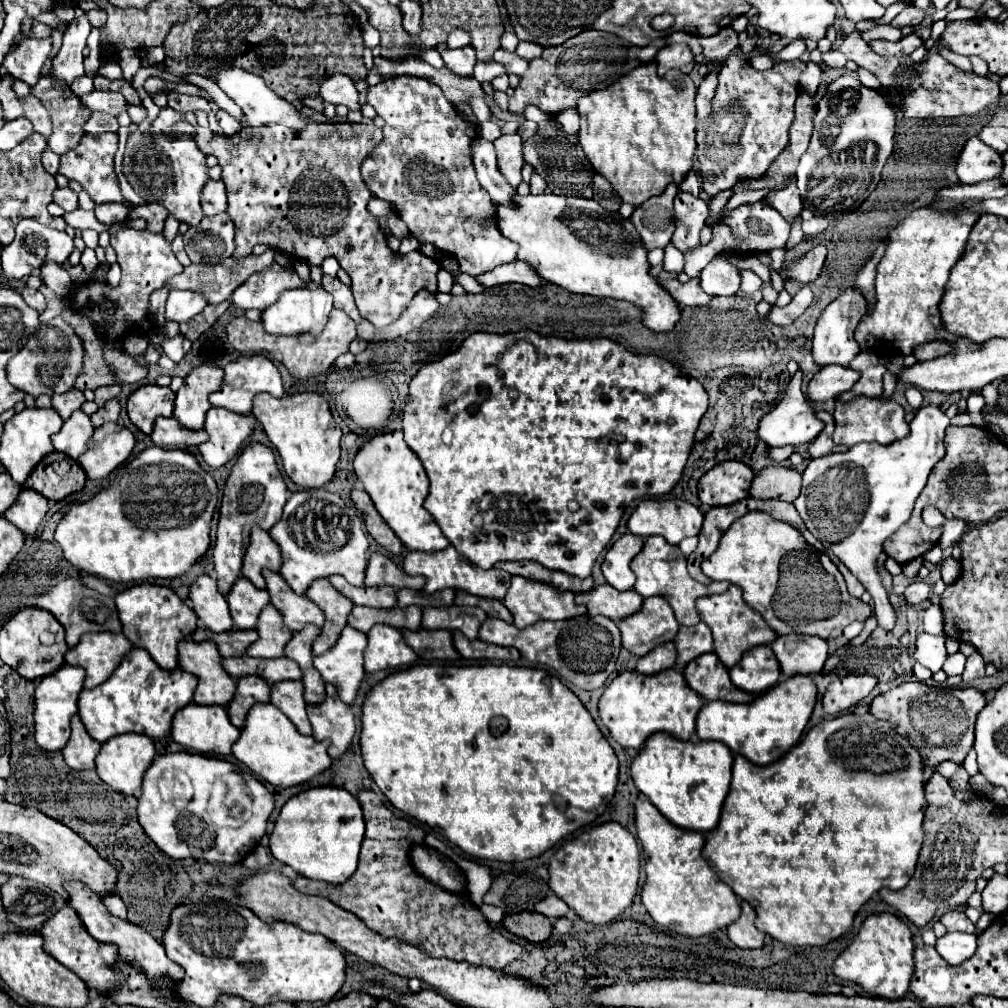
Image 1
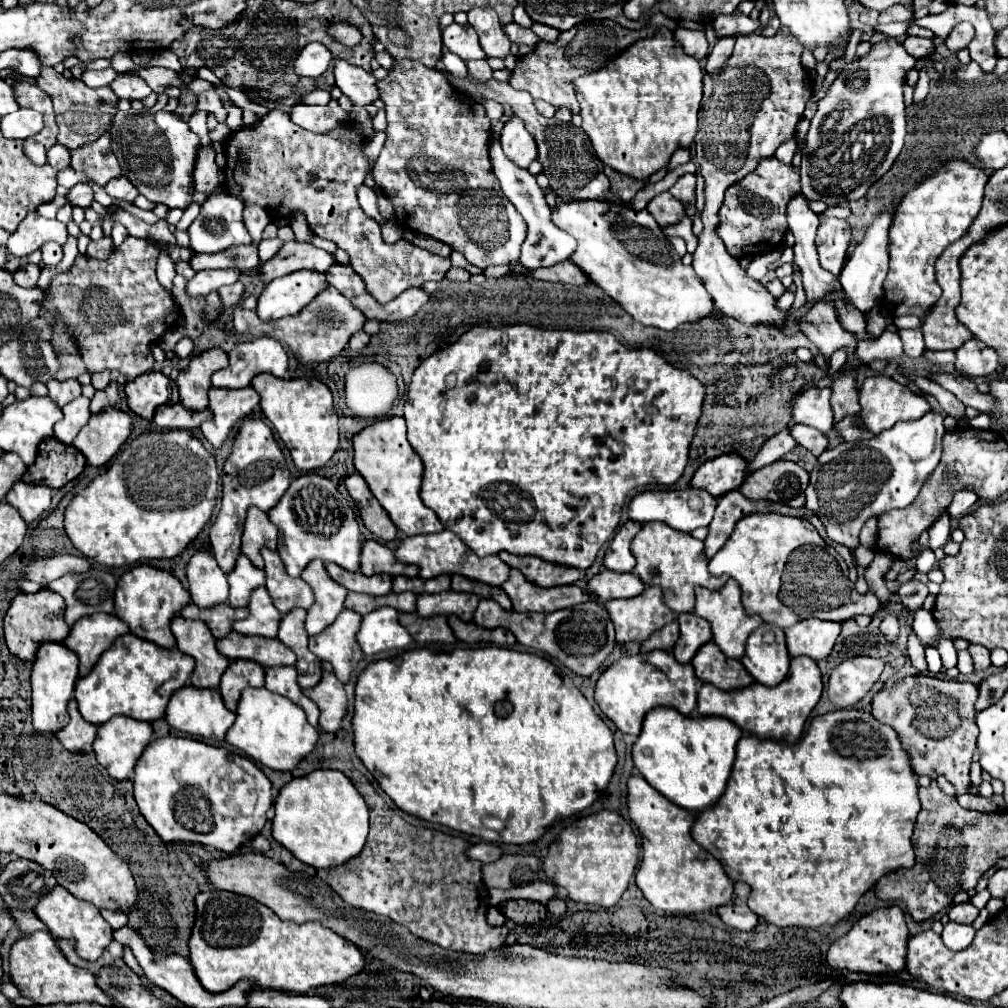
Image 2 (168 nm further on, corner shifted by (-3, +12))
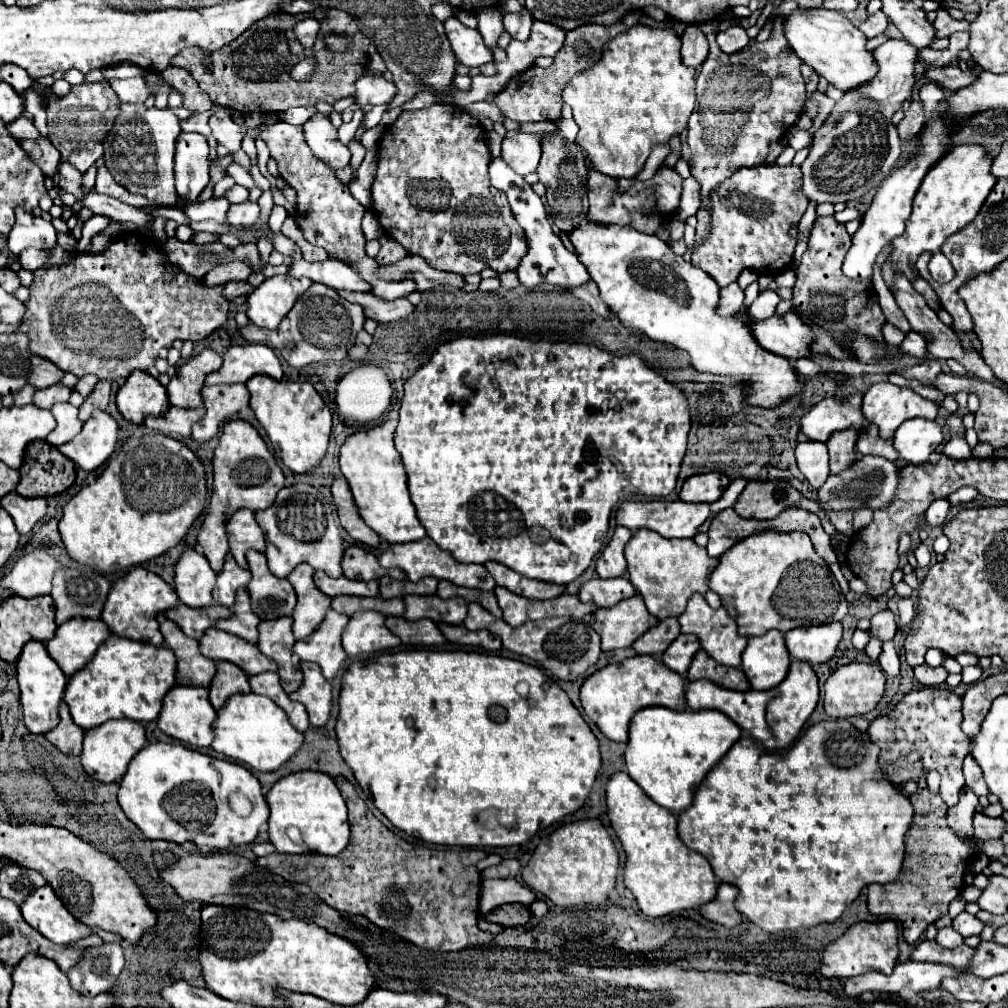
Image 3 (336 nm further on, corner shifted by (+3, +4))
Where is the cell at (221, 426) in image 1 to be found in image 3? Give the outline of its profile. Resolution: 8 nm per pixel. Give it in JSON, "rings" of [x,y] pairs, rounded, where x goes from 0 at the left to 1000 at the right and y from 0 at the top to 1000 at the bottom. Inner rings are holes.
{"rings":[[[242,381],[202,383],[200,397],[204,403],[204,413],[190,425],[190,435],[196,438],[206,438],[226,417],[234,415],[236,409],[248,401],[248,389]]]}

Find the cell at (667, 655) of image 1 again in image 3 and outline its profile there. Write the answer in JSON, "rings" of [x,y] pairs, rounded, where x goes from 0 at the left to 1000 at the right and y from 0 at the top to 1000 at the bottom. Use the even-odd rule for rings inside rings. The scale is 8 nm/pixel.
{"rings":[[[661,613],[655,615],[649,623],[645,623],[641,629],[637,629],[627,643],[631,645],[631,649],[645,649],[645,651],[655,651],[663,639],[667,639],[667,635],[671,635],[671,631],[675,629],[675,619],[671,613]]]}

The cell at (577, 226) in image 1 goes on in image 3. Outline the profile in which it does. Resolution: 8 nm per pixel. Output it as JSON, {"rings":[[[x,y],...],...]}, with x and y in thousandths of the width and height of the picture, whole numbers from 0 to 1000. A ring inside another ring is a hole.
{"rings":[[[581,220],[569,226],[563,232],[563,238],[571,246],[573,258],[583,266],[585,276],[593,282],[595,296],[601,300],[605,310],[615,315],[615,319],[621,325],[631,325],[651,339],[667,341],[675,347],[685,349],[687,363],[694,369],[726,371],[730,373],[730,377],[738,377],[742,381],[742,401],[746,403],[766,405],[774,401],[774,397],[796,389],[796,379],[792,377],[784,357],[778,357],[754,345],[754,341],[750,341],[748,333],[740,325],[738,313],[718,315],[708,312],[708,306],[712,302],[712,288],[714,288],[712,282],[698,268],[687,264],[685,260],[679,260],[677,254],[671,254],[665,248],[665,244],[657,240],[653,234],[633,230],[627,224],[611,224],[611,222],[601,224],[601,222]]]}

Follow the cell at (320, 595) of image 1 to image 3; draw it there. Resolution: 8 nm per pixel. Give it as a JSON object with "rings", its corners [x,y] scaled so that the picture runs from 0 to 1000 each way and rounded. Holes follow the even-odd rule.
{"rings":[[[308,560],[294,562],[292,567],[286,571],[296,591],[296,599],[290,609],[292,615],[290,625],[296,635],[308,631],[319,619],[329,597],[327,591],[321,591],[321,587],[313,583],[310,571],[312,571],[312,563]]]}

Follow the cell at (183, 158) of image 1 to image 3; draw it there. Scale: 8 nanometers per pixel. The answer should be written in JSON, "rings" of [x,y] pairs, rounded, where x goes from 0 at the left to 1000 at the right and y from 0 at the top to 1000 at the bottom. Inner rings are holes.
{"rings":[[[147,107],[141,113],[123,115],[119,113],[103,137],[103,163],[117,183],[127,187],[131,192],[139,192],[145,198],[173,206],[179,198],[173,187],[173,151],[175,135],[179,135],[179,119],[171,109]]]}

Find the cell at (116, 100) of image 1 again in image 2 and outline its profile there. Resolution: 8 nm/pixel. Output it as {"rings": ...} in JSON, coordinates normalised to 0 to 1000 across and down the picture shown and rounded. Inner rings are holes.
{"rings":[[[125,71],[117,73],[115,79],[109,83],[109,87],[113,87],[118,98],[125,99],[142,99],[151,91],[137,73],[125,73]]]}

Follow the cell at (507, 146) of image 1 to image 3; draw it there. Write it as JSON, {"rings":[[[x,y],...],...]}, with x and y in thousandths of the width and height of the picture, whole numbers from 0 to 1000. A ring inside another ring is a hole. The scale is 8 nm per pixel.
{"rings":[[[514,131],[508,137],[500,137],[498,141],[498,157],[500,161],[516,175],[532,171],[536,161],[536,133]]]}

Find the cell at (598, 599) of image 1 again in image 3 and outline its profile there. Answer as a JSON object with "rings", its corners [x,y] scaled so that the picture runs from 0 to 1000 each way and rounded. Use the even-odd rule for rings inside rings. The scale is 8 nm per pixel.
{"rings":[[[587,573],[585,577],[577,579],[573,591],[577,597],[581,597],[581,587],[583,591],[589,595],[591,601],[595,603],[603,603],[603,601],[609,601],[613,599],[615,595],[621,595],[621,593],[627,593],[631,589],[631,585],[627,583],[625,575],[623,573],[605,573],[605,575],[599,575],[599,573]]]}

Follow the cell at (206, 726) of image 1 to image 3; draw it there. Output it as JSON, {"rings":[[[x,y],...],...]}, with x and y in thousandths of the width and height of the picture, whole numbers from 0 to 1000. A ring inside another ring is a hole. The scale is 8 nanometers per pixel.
{"rings":[[[173,681],[165,690],[163,690],[163,700],[157,710],[157,722],[187,738],[192,742],[208,740],[212,734],[212,714],[214,714],[214,704],[210,702],[206,694],[206,683],[196,683],[196,681]]]}

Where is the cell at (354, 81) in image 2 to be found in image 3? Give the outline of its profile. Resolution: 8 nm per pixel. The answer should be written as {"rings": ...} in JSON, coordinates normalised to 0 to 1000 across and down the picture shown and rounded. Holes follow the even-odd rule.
{"rings":[[[359,75],[357,79],[351,81],[353,91],[349,93],[351,103],[361,107],[363,103],[375,105],[375,103],[385,103],[393,95],[393,85],[389,81],[383,81],[379,75]]]}

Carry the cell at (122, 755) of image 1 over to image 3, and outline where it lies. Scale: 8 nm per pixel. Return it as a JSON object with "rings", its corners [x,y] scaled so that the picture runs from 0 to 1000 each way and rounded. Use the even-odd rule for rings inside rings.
{"rings":[[[109,714],[103,716],[91,724],[85,726],[83,730],[83,746],[79,750],[83,764],[95,772],[97,776],[103,778],[111,778],[111,776],[119,776],[127,756],[145,740],[145,728],[143,728],[143,720],[139,716],[131,716],[131,714]]]}

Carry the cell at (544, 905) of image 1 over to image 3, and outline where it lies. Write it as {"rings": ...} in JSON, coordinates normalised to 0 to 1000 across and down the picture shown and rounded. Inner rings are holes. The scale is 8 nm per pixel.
{"rings":[[[480,873],[476,883],[476,907],[480,909],[494,899],[510,895],[526,899],[530,893],[534,893],[532,885],[514,873]]]}

